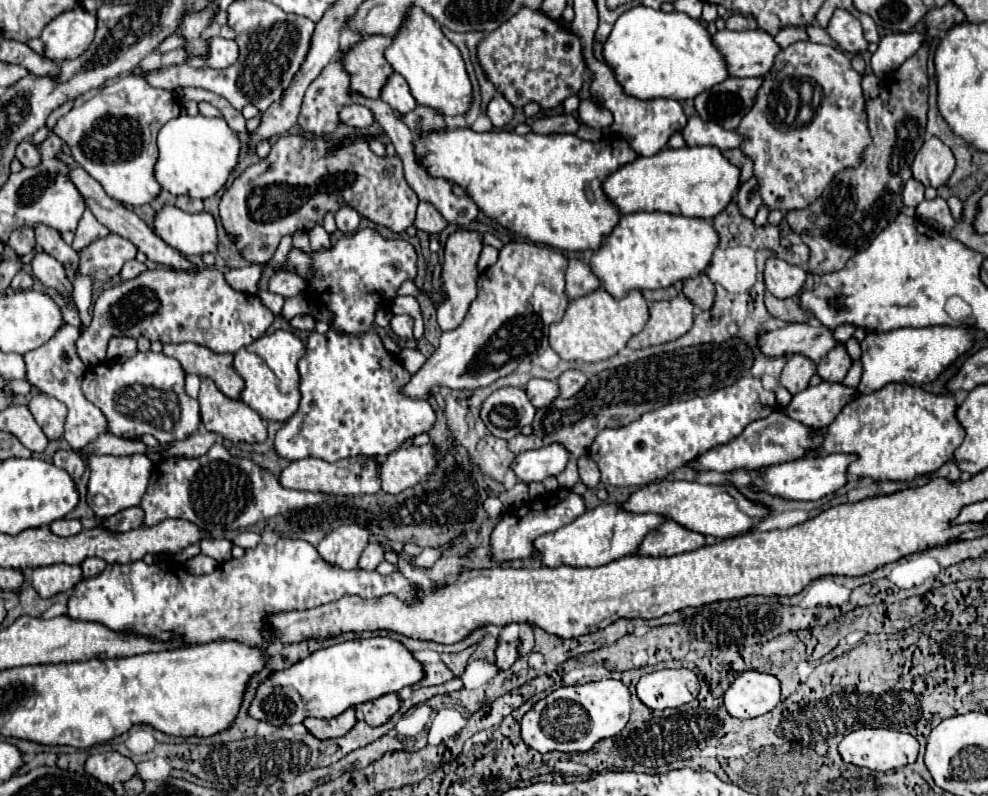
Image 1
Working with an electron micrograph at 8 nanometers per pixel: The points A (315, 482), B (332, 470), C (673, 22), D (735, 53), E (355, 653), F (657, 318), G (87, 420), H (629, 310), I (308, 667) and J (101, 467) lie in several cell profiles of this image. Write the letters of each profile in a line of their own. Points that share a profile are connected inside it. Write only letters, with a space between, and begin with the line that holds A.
A B
C
D
E I
F
G
H
J

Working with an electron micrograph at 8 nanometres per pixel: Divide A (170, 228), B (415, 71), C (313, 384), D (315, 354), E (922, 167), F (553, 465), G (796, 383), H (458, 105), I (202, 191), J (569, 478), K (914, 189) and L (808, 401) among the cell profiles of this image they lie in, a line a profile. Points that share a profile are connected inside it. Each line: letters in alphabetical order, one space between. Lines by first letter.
A
B H
C D
E
F
G
I
J
K
L

